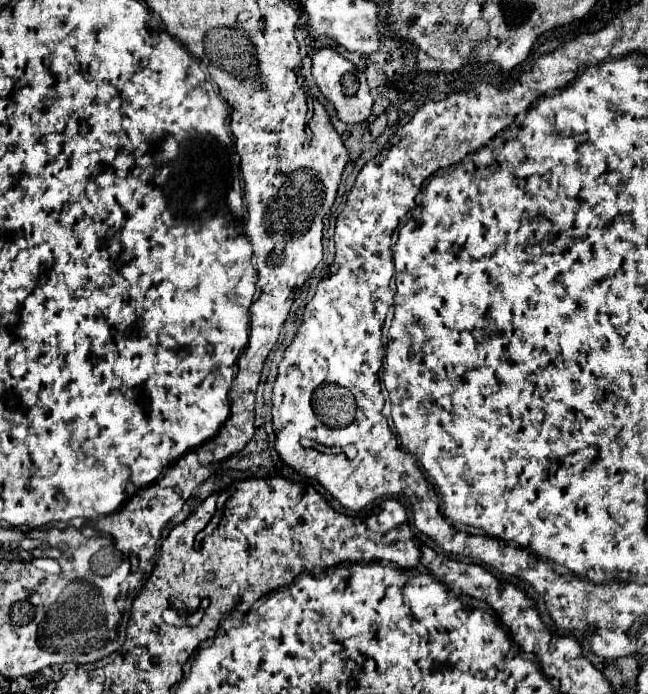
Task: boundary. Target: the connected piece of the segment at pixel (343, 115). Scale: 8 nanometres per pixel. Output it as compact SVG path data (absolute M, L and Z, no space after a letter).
M322 48L314 54L314 66L312 66L312 74L316 84L320 86L322 94L336 106L338 118L346 124L354 124L354 122L362 122L370 116L372 110L372 96L370 96L370 88L366 84L366 76L356 70L356 66L346 60L344 56L340 56L336 50L332 48Z

